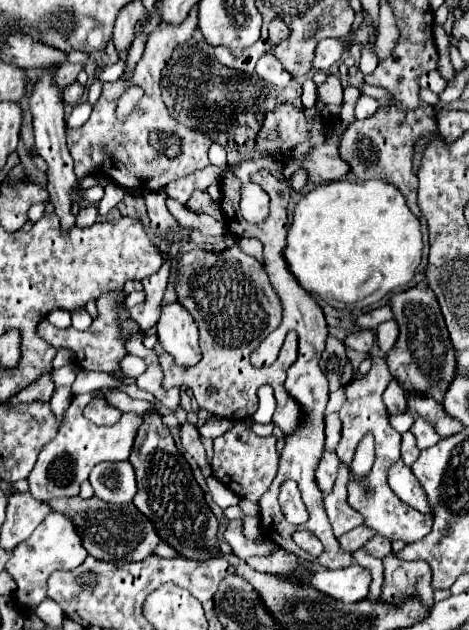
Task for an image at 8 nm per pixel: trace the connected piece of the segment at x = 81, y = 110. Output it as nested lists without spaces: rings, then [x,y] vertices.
[[[89,102],[75,106],[73,112],[71,112],[71,116],[67,118],[67,130],[69,128],[81,128],[85,124],[85,120],[89,118],[89,114],[91,114],[91,104]]]

